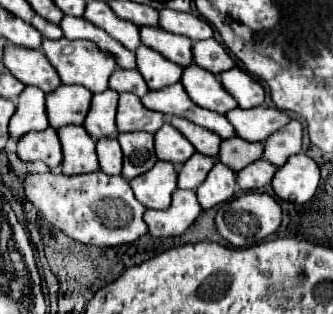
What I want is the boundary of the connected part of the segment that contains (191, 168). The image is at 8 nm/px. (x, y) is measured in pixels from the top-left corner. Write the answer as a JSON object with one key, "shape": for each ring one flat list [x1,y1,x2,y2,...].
{"shape":[[195,152,179,170,179,178,177,178,177,186,179,188,187,188,187,190,197,190,199,184,203,184,205,174,209,174,209,170,213,168,217,160,211,156,201,156,199,152]]}

